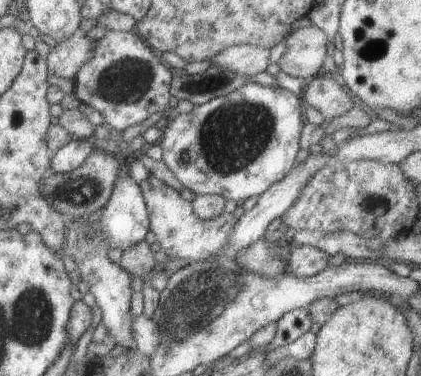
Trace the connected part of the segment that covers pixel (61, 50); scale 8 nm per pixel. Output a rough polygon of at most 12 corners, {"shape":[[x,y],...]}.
{"shape":[[82,30],[46,57],[50,74],[75,81],[97,40]]}

